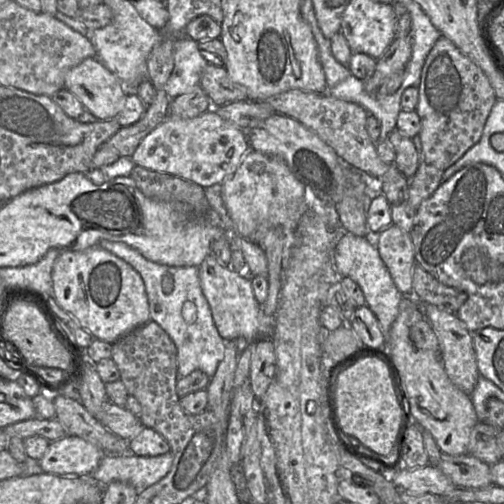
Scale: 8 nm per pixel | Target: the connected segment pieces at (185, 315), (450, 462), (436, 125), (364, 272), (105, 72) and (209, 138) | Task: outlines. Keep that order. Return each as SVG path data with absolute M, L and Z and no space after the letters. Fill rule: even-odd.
M104 240L98 245L130 264L141 275L148 297L150 320L161 326L177 348L179 378L186 377L195 370L200 370L212 378L224 357L226 341L215 326L211 308L201 288L198 267L159 264L146 259L139 251L123 242ZM167 274L174 278L171 293L166 293L162 287L162 280Z
M441 452L437 467L457 488L484 488L493 485L490 465L470 454L453 456Z
M443 35L436 41L426 58L418 89L419 101L415 110L421 121L419 135L422 142L422 160L445 171L480 140L497 97L483 71Z
M346 233L335 249L334 264L342 278L351 278L362 289L366 306L375 314L387 344L391 326L398 316L399 304L404 295L397 289L377 246L371 244L367 237Z
M89 57L65 75L64 88L74 94L98 120L115 119L124 108L128 90L97 57Z
M215 108L191 118L168 116L146 135L130 157L135 165L194 182L204 188L221 185L250 150L247 132L224 120Z

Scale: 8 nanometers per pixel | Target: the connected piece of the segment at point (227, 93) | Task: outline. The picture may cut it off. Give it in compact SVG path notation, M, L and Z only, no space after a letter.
M208 63L201 72L200 86L208 95L213 107L249 100L247 89L233 82L223 66Z

